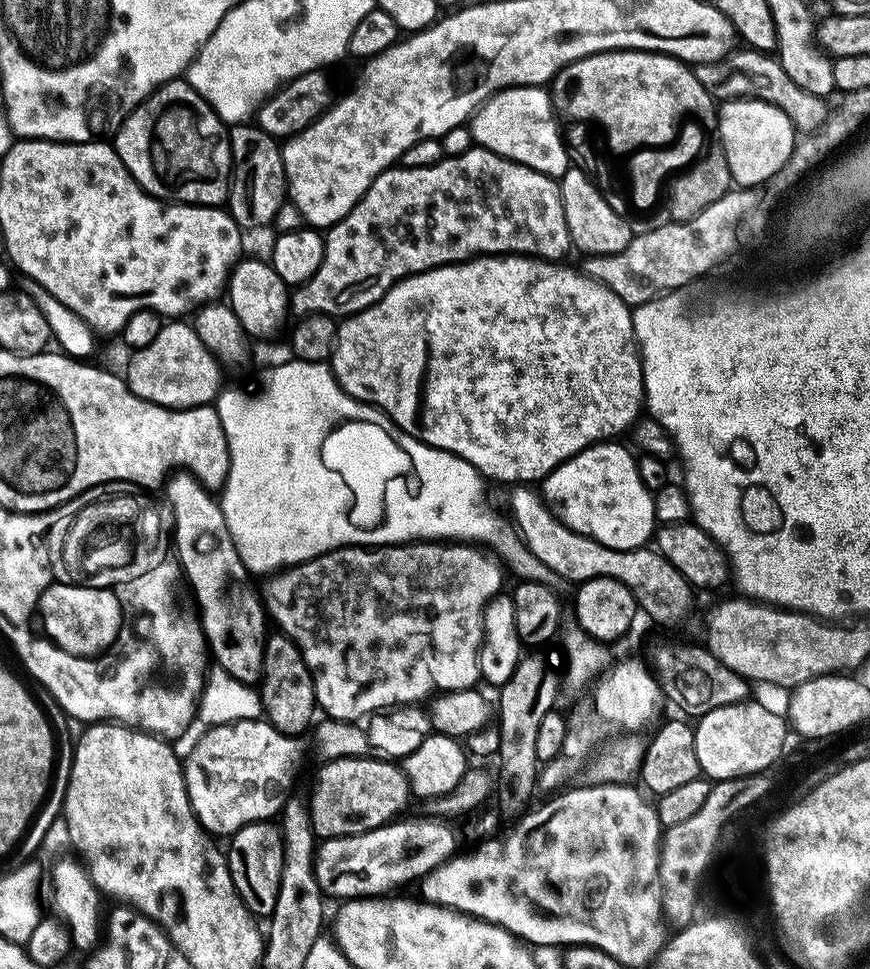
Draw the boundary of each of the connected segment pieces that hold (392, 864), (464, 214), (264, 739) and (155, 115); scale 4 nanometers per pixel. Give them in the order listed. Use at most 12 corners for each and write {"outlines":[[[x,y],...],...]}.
{"outlines":[[[418,814],[320,840],[317,885],[380,898],[457,851],[449,821]],[[479,146],[387,168],[297,317],[478,256],[570,252],[559,183]],[[264,718],[208,728],[182,764],[204,831],[269,821],[304,758]],[[177,78],[114,133],[152,196],[223,205],[228,128]]]}

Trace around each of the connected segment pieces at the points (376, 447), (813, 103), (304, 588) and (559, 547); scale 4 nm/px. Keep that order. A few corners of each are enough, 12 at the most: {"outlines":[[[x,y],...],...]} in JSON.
{"outlines":[[[340,428],[324,458],[356,496],[354,522],[380,520],[384,482],[408,460],[378,428]],[[747,46],[695,65],[717,102],[761,100],[797,133],[828,121],[827,99],[806,94],[779,59]],[[483,547],[336,548],[267,615],[319,711],[360,722],[475,689]],[[532,486],[508,496],[511,523],[553,577],[609,576],[657,625],[694,589],[655,547],[614,550],[578,534]]]}

